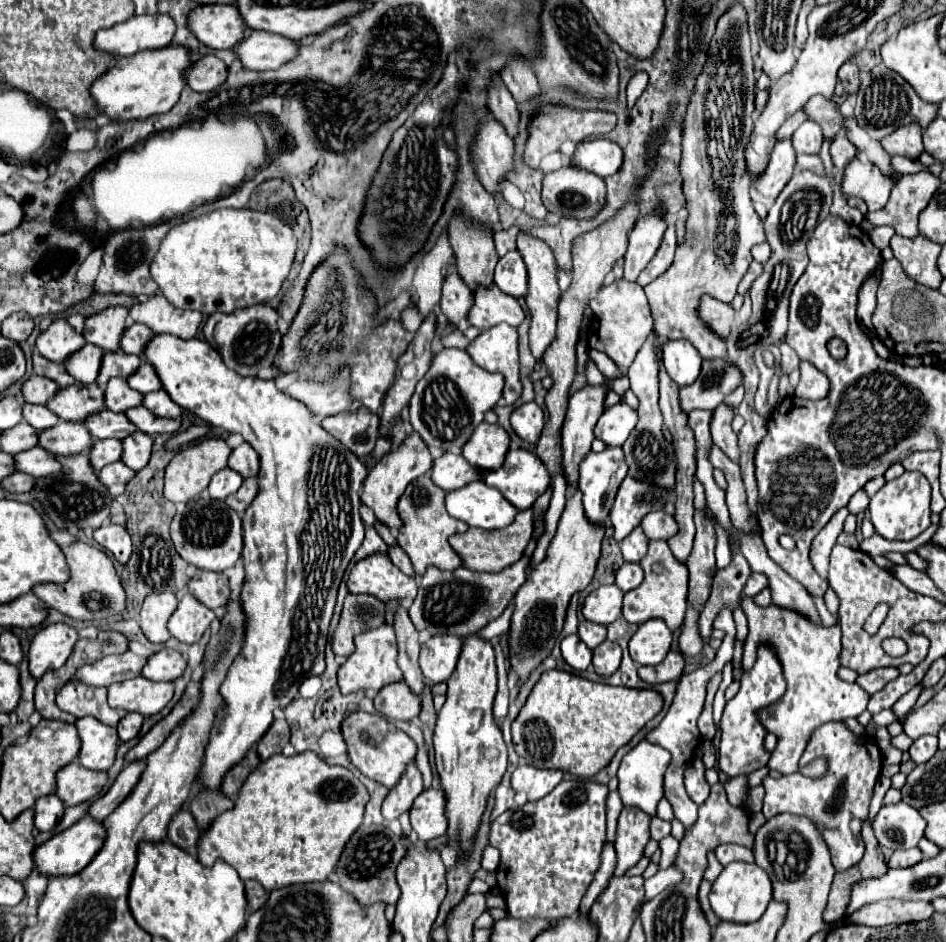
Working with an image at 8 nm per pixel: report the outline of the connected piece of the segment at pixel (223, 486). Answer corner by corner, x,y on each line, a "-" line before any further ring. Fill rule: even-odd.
223,468
211,478
209,494
211,494
211,498
223,500
229,494
233,494
241,486
241,482
243,482
243,476
239,476
239,472
233,472
231,468

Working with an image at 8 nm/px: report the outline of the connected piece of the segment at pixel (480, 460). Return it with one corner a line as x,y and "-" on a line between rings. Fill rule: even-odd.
481,422
463,446
463,458
479,470
495,470
503,464
509,434
499,424

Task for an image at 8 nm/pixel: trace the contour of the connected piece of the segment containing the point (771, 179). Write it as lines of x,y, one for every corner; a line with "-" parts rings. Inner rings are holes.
789,140
777,142
771,152
767,168
761,174
753,176
755,190
767,198
779,196
779,192
785,188
785,184
793,174
793,166
795,166
795,150
791,148
791,142

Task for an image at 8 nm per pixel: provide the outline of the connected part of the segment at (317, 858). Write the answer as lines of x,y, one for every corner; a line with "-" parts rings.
301,752
295,756
275,754
247,776
235,806
221,812
201,834
197,858
203,866
211,866
217,858
223,858
237,870
241,880
257,880
267,892
291,884
323,882
335,870
343,844
347,844
355,828
361,826
367,800
367,788
351,770
325,764
315,752

